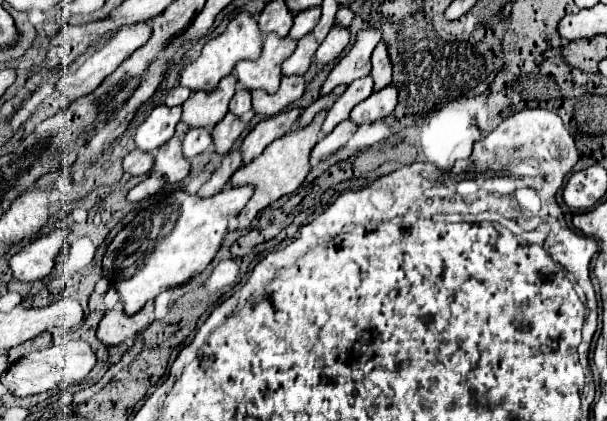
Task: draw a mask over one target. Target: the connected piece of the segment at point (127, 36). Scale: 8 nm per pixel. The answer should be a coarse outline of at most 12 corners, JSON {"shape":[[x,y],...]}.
{"shape":[[148,22],[120,28],[102,48],[62,72],[54,92],[70,102],[98,88],[148,42]]}

